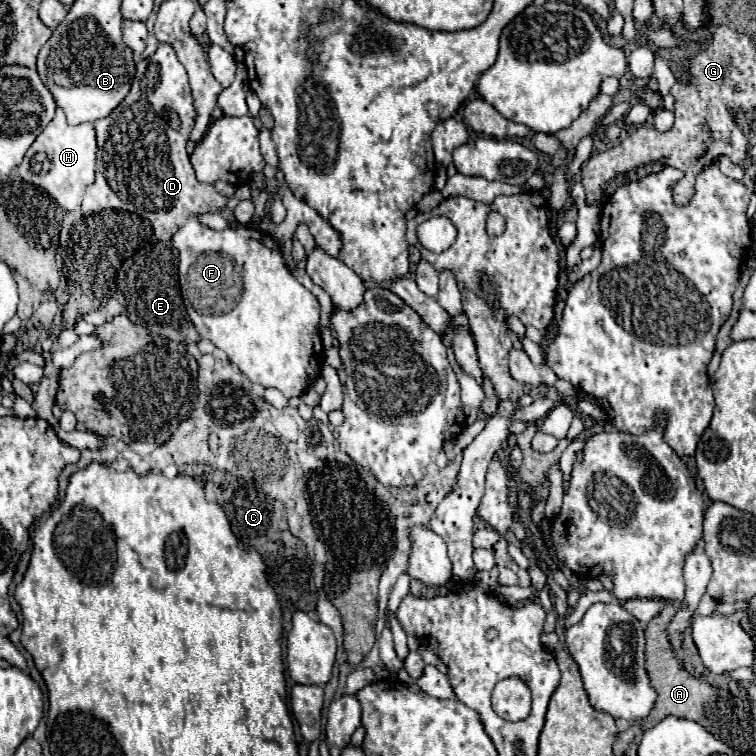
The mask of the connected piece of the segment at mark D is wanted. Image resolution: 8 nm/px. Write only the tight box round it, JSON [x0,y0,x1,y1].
[82,44,228,238]

